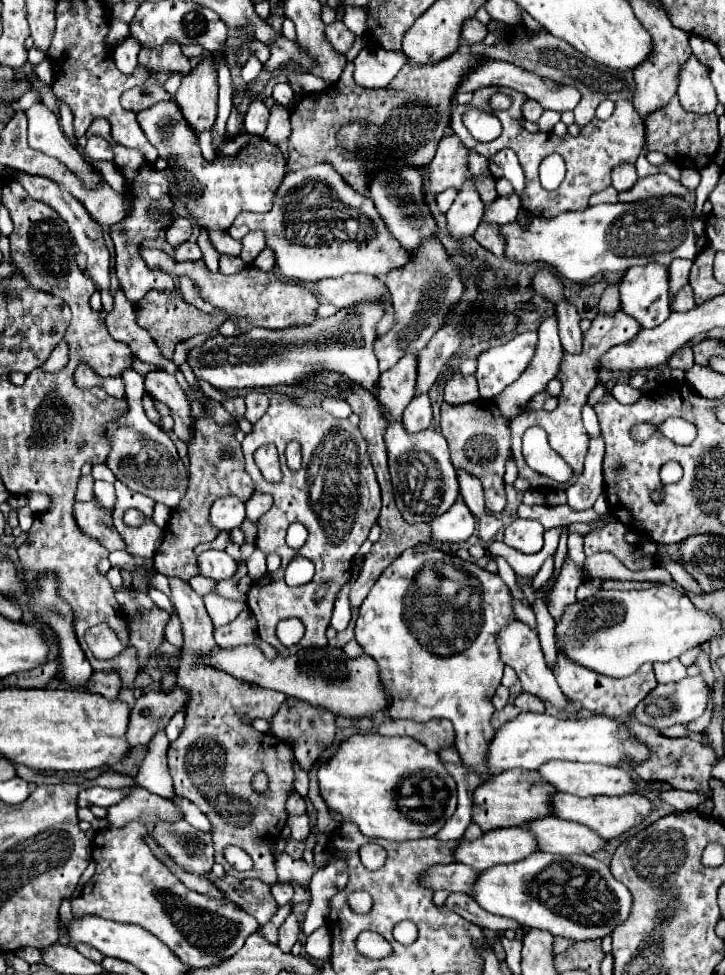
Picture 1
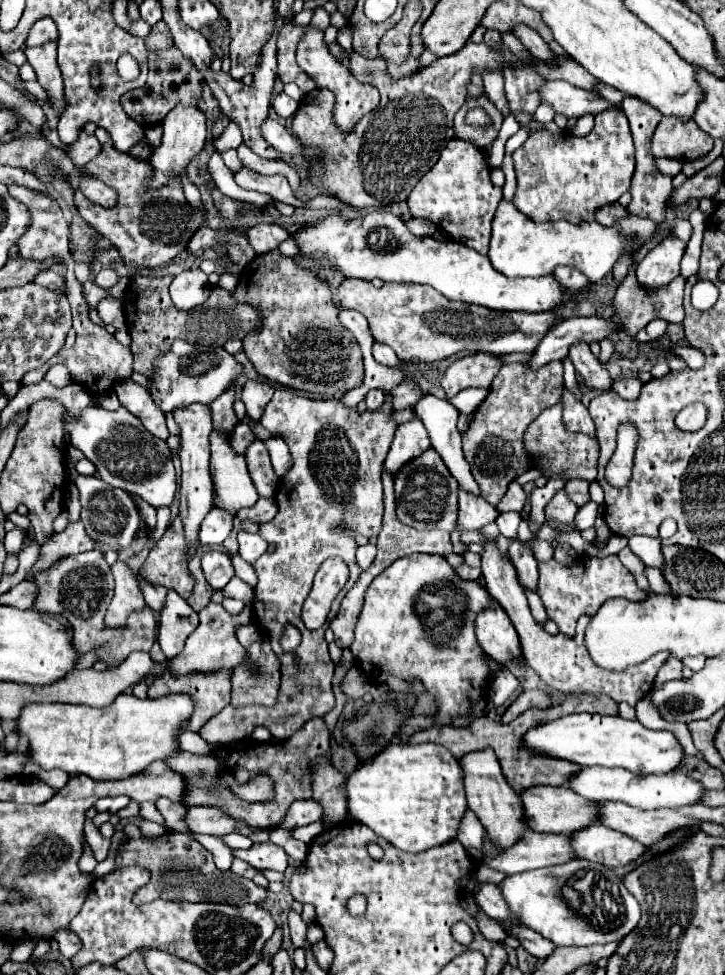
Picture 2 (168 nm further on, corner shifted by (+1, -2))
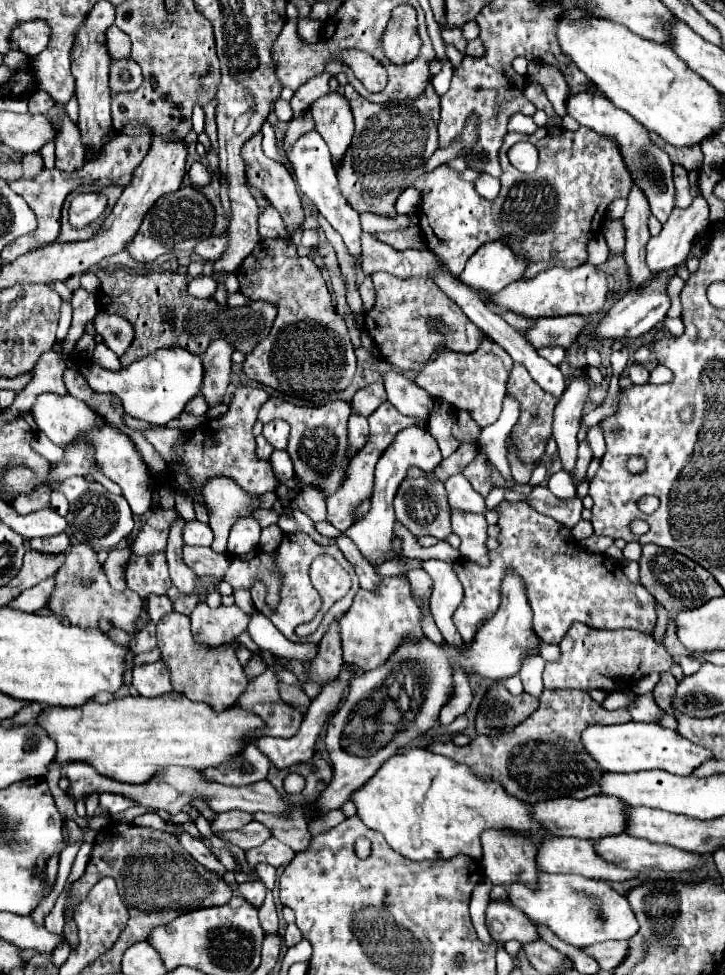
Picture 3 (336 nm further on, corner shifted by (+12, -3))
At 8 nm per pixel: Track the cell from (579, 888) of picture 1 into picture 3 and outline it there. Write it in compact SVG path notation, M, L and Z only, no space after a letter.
M539 873L539 889L531 891L523 883L509 885L509 901L521 909L535 925L549 927L559 939L575 947L587 947L601 941L629 941L639 931L633 909L627 899L611 889L605 881L587 879L583 875L551 875Z

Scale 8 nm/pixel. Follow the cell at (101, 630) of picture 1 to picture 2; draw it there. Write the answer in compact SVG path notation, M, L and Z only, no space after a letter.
M118 560L112 566L112 576L116 580L116 594L106 612L106 626L110 626L112 630L122 630L122 626L126 626L126 618L134 610L142 610L146 602L138 588L136 574L124 562Z

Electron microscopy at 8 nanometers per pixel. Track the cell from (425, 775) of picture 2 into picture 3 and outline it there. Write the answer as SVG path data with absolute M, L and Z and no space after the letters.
M407 749L403 753L393 755L361 789L353 793L351 801L357 805L359 819L369 829L383 833L387 843L397 853L413 861L451 859L459 853L471 859L481 859L483 855L481 833L485 829L511 831L517 835L525 835L537 843L553 837L547 829L543 829L543 825L537 819L533 819L533 807L515 799L513 795L507 795L507 791L503 791L499 781L483 779L481 775L475 775L467 765L461 765L461 763L455 763L453 759L431 753L429 749Z

